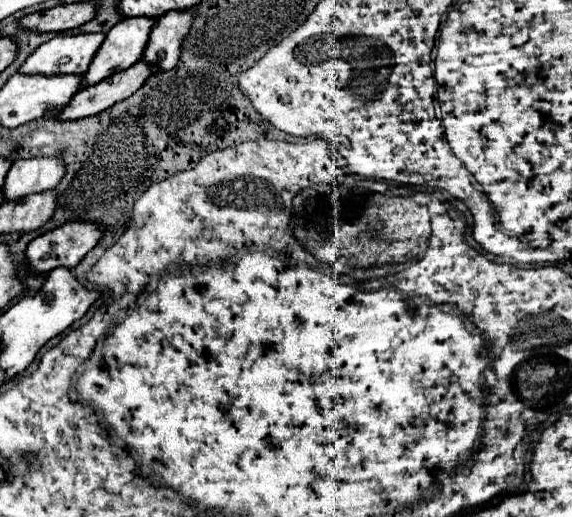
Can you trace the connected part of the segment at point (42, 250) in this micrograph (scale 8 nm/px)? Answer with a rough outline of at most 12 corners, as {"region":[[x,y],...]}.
{"region":[[70,221],[36,237],[32,271],[76,267],[96,247],[100,223]]}

